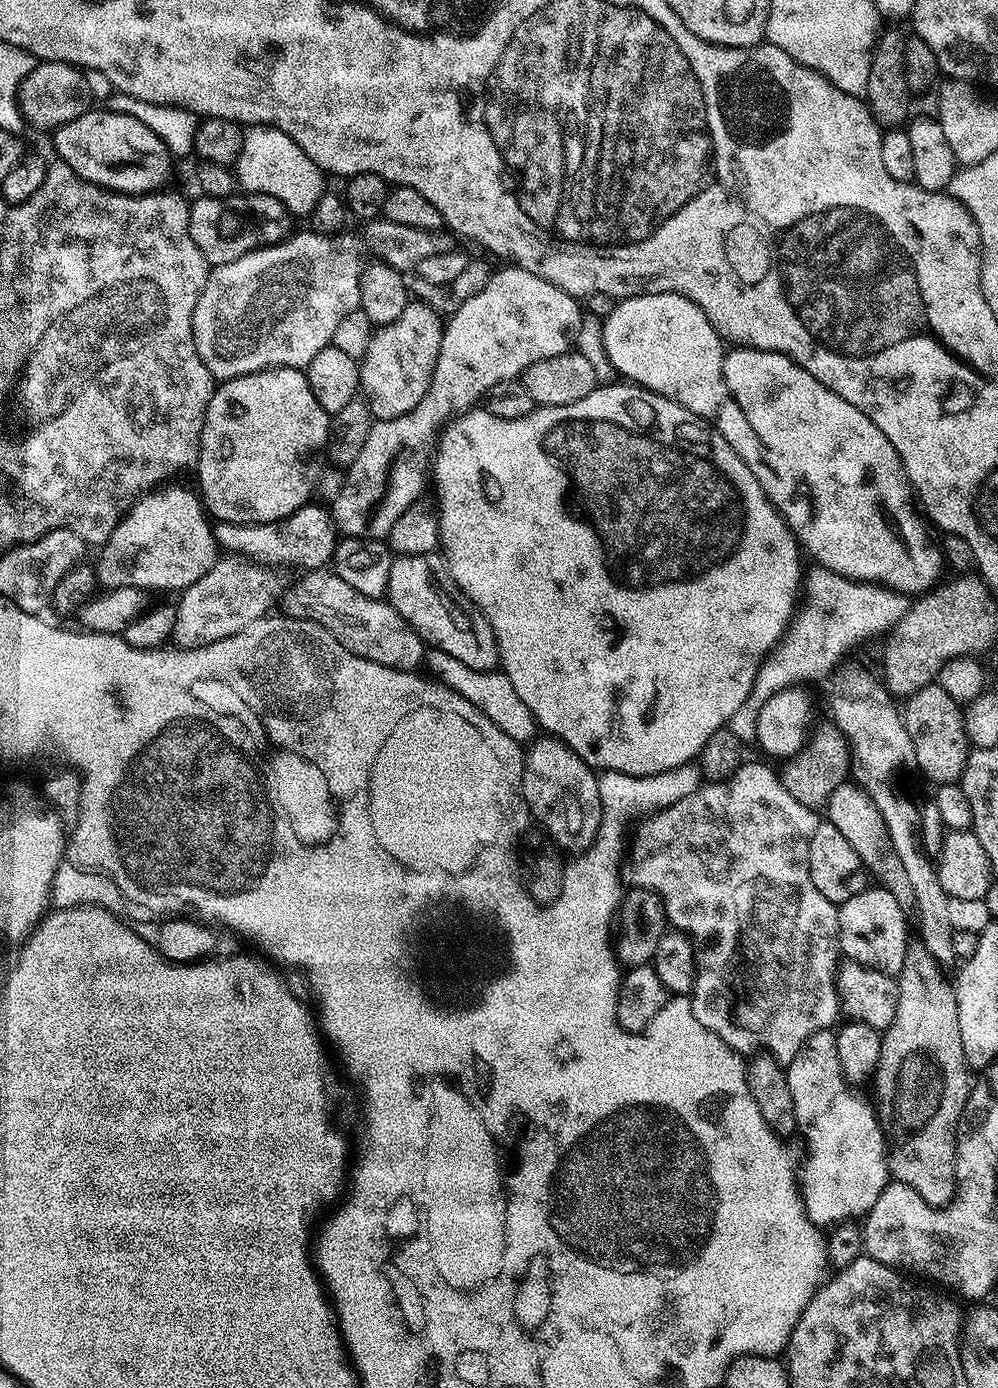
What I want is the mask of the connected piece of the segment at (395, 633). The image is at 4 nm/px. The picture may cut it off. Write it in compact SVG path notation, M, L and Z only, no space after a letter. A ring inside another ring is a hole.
M308 570L303 573L304 576L297 584L292 584L284 592L283 611L289 616L294 616L298 620L313 620L316 624L321 624L326 630L330 630L354 654L366 658L370 662L378 662L382 666L391 668L402 668L405 670L416 670L421 667L422 661L426 656L426 645L421 640L411 626L394 610L391 604L383 599L372 599L364 597L354 587L348 586L342 578L336 576L332 570Z

